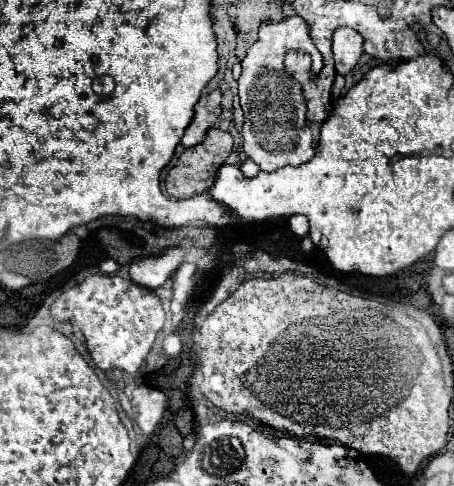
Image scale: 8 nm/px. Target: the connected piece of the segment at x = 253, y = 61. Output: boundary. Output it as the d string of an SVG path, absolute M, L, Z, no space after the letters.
M300 16L284 18L278 24L266 20L260 26L258 40L248 48L242 60L242 76L238 80L240 106L246 118L242 128L242 150L264 172L272 172L284 166L300 166L314 156L312 132L306 124L306 102L302 88L284 70L284 56L290 48L302 48L308 52L314 48L310 26Z

